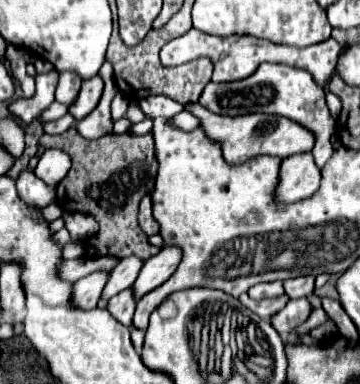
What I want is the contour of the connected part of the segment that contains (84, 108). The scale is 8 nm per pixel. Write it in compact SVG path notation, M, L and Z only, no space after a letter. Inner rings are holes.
M93 76L89 80L83 80L83 86L77 94L77 102L73 102L73 106L69 106L69 114L79 122L83 120L99 102L103 92L103 80L101 76Z

